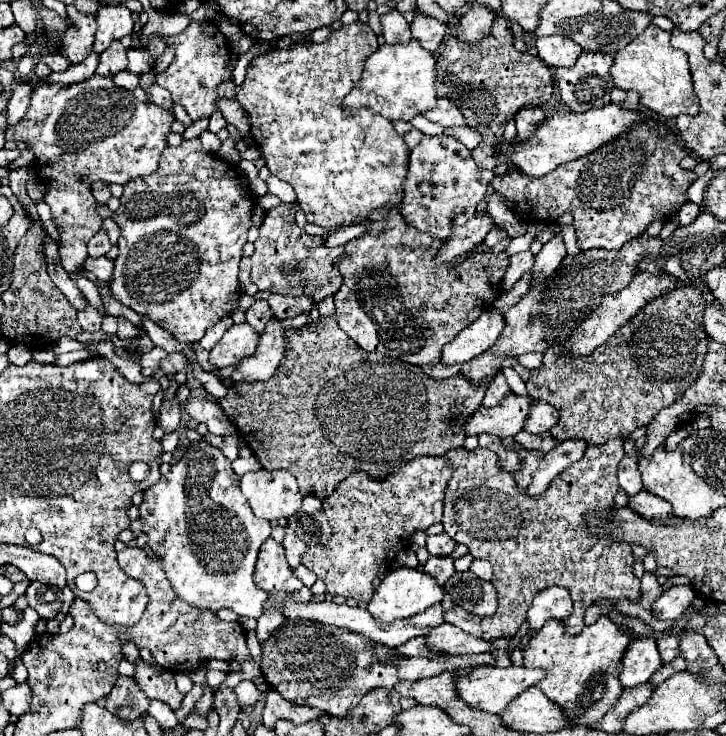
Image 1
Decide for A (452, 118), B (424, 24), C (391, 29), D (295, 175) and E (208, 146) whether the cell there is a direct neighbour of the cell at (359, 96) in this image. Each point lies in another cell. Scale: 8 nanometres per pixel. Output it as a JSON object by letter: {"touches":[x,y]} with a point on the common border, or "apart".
{"A":{"touches":[431,108]},"B":{"touches":[423,47]},"C":{"touches":[399,43]},"D":{"touches":[364,107]},"E":"apart"}

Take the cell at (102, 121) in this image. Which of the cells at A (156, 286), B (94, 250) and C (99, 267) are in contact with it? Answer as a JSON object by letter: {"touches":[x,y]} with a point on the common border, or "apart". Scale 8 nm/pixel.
{"A":{"touches":[152,171]},"B":{"touches":[89,242]},"C":{"touches":[83,262]}}

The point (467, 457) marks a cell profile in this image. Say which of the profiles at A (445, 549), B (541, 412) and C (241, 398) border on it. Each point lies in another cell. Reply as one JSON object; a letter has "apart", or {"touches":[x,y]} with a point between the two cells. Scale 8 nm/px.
{"A":{"touches":[450,537]},"B":"apart","C":{"touches":[453,448]}}

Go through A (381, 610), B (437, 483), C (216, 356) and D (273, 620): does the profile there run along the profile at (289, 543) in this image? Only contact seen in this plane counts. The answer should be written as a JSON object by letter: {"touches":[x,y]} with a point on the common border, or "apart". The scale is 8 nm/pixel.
{"A":"apart","B":{"touches":[303,553]},"C":"apart","D":"apart"}

